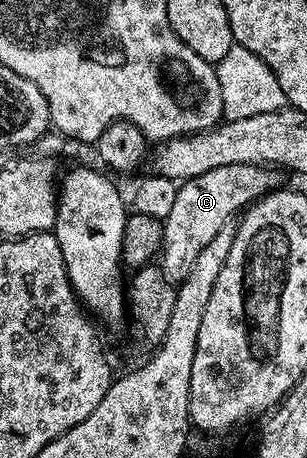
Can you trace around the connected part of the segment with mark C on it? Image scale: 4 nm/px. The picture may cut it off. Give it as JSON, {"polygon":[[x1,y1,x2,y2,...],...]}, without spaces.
{"polygon":[[225,165,204,175,181,182,172,211,162,221,162,252,160,264,171,282,185,279,192,271,192,263,204,251,204,246,220,231,220,227,231,224,234,212,245,210,247,206,265,197,267,193,283,184,283,170,265,165]]}

